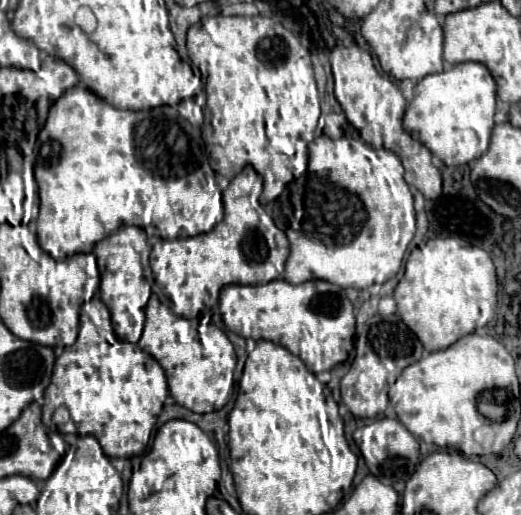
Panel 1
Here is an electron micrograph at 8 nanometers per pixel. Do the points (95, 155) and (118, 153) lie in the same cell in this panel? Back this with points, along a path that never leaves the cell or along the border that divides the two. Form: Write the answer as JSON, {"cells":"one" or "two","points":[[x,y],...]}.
{"cells":"one","points":[[104,158]]}

